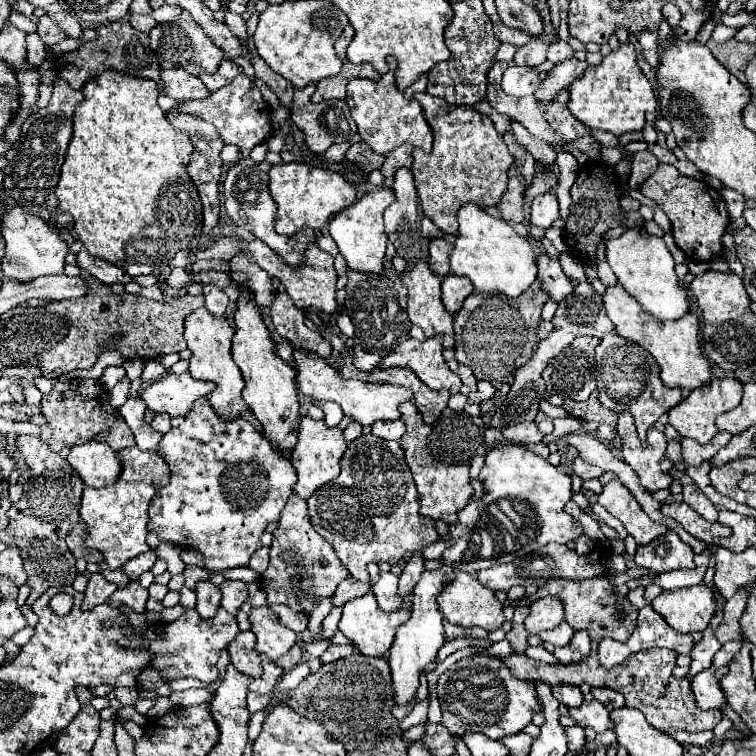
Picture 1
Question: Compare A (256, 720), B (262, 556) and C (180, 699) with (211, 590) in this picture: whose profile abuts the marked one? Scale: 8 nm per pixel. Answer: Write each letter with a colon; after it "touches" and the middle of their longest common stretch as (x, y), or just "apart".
A: apart
B: apart
C: apart

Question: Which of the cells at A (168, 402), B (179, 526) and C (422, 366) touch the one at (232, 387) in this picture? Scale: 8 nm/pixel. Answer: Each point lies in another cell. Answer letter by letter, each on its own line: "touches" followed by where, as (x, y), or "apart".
A: touches (203, 380)
B: touches (216, 412)
C: apart

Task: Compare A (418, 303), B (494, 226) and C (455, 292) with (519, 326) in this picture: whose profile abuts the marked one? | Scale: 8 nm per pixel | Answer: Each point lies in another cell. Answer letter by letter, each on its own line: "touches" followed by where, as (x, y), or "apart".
A: touches (454, 331)
B: touches (503, 293)
C: touches (462, 304)

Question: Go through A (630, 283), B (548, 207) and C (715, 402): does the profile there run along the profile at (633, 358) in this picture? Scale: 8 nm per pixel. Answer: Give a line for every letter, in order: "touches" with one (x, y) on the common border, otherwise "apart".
A: apart
B: apart
C: touches (676, 404)

